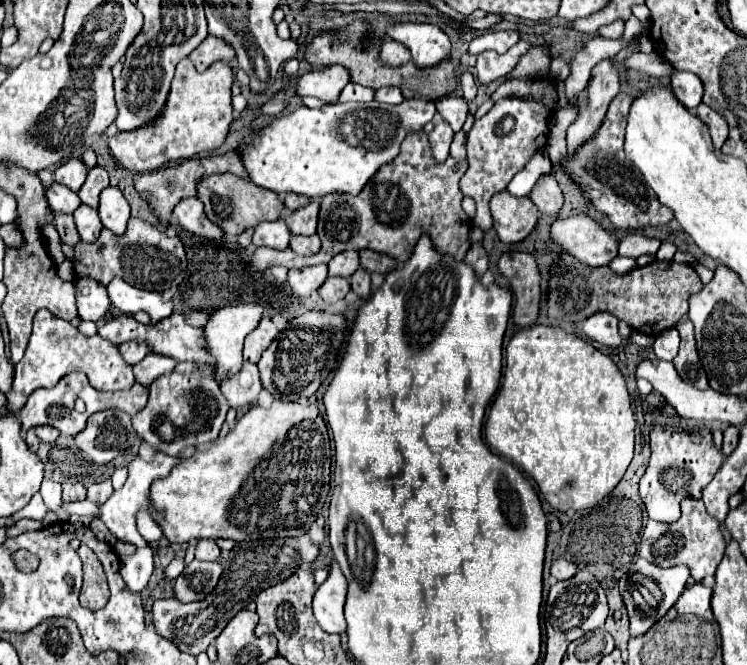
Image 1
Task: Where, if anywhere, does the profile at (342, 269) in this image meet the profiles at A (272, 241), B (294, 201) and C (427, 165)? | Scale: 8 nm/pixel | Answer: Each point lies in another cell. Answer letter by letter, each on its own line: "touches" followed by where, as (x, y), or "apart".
A: apart
B: apart
C: touches (341, 252)

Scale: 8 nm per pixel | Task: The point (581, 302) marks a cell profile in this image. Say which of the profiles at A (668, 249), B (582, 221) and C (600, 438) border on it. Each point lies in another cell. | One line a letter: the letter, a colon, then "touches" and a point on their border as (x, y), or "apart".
A: touches (664, 260)
B: touches (583, 262)
C: touches (557, 325)

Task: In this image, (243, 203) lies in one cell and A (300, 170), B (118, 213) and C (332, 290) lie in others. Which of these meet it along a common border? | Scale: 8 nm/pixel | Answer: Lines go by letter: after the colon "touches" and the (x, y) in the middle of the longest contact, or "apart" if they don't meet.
A: touches (262, 186)
B: apart
C: apart

